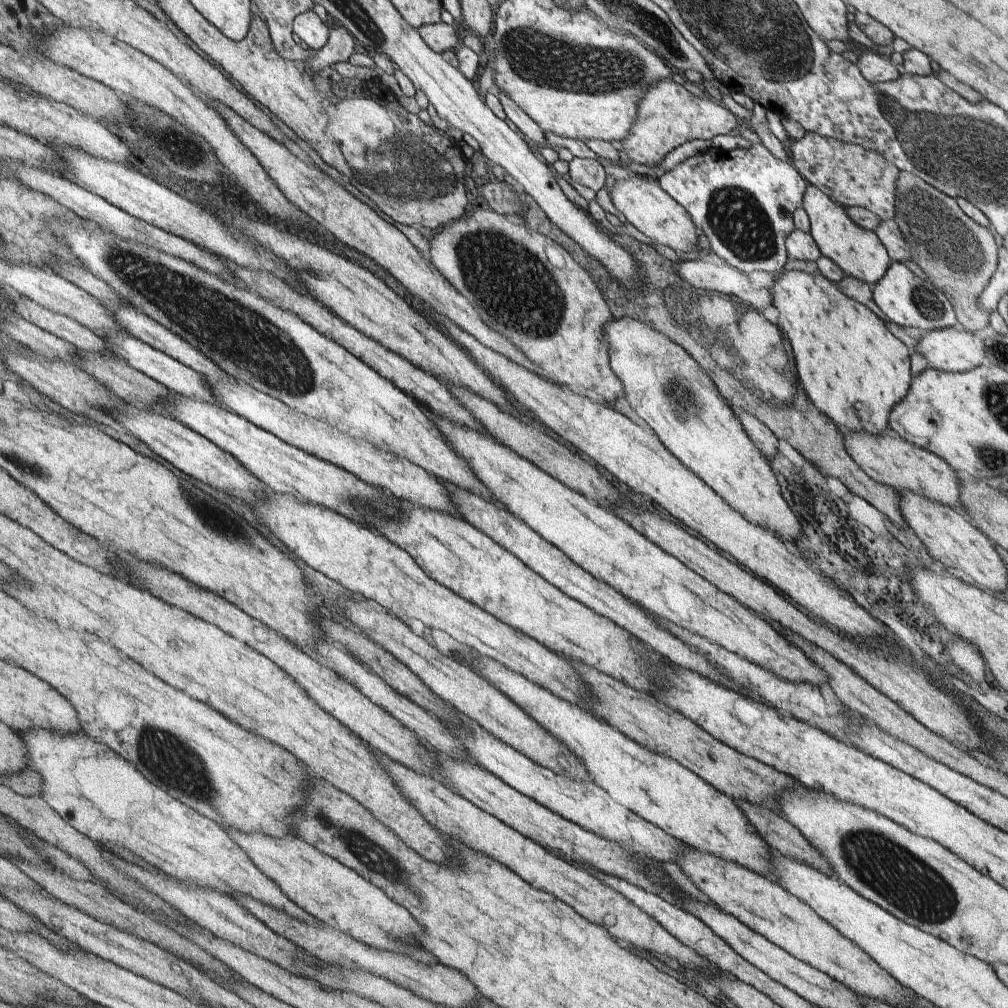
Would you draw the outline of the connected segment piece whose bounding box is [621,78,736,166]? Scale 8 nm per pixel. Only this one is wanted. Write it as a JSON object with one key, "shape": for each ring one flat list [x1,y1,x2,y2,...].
{"shape":[[662,79,647,88,639,102,639,115,624,141,622,155,627,162,638,162,654,166,662,162,664,156,674,148,690,142,694,138,713,139,718,134,730,134,736,128,736,118,726,107,718,106,712,98,702,100,690,93,683,85]]}

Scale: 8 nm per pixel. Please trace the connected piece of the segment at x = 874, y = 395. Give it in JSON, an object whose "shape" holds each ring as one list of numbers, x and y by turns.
{"shape":[[791,270,779,274,769,285,772,304,778,308,778,324,788,336,795,367,805,393,841,431,866,431,873,435,889,430,888,415,892,407,906,396,912,380,912,350,898,340,880,313,850,298,838,285,825,279,820,272]]}

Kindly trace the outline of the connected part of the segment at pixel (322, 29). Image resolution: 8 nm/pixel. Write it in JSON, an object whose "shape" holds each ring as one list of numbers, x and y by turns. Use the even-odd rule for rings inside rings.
{"shape":[[314,10,299,14,293,22,293,32,302,40,302,46,307,50,319,51,330,36,330,28,318,18,319,12]]}

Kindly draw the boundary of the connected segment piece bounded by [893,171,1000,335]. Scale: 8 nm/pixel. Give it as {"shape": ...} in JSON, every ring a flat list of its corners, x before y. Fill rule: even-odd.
{"shape":[[900,171,896,183,893,219,909,244,912,261,922,268,934,286,942,288,955,308,957,327,985,334,989,330,989,313,981,311,977,300,980,300,984,288,988,288,989,280,997,269,1000,242,995,233,962,214,954,198,948,198,908,171]]}

